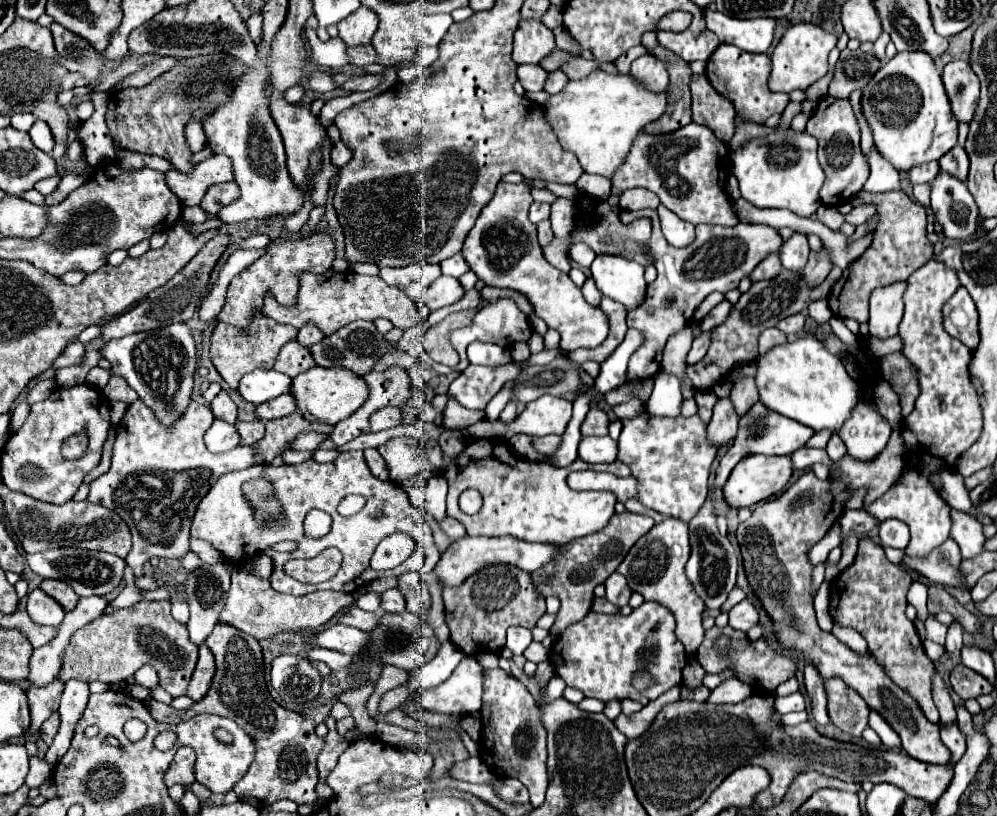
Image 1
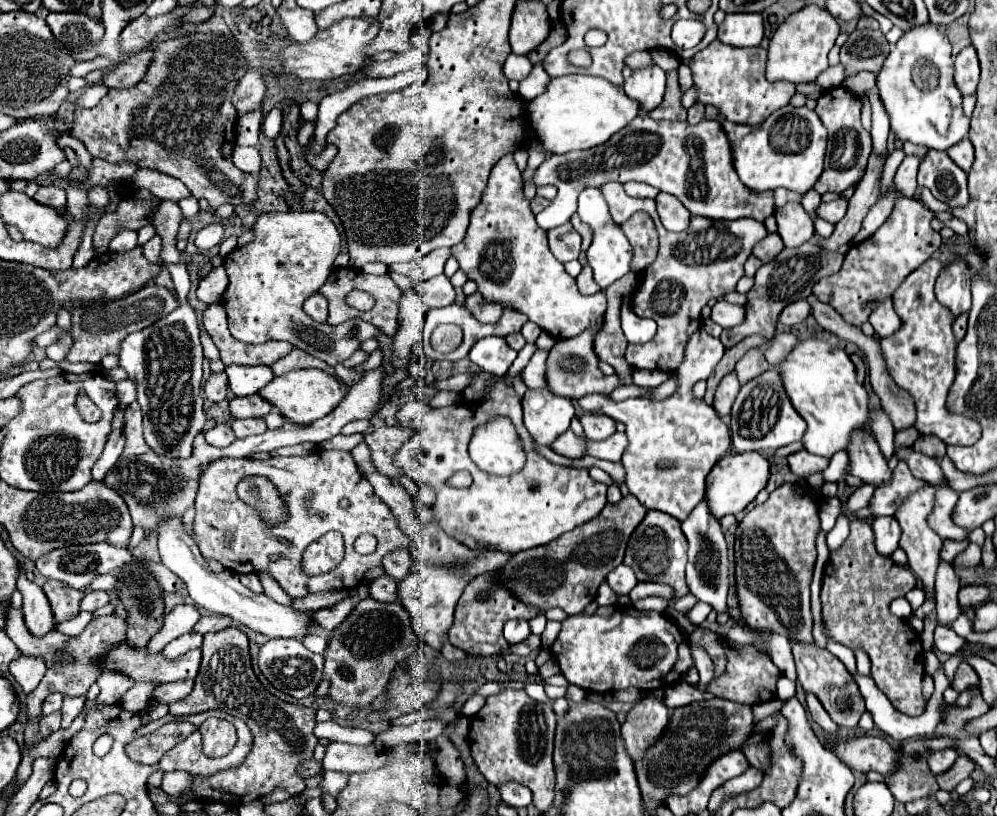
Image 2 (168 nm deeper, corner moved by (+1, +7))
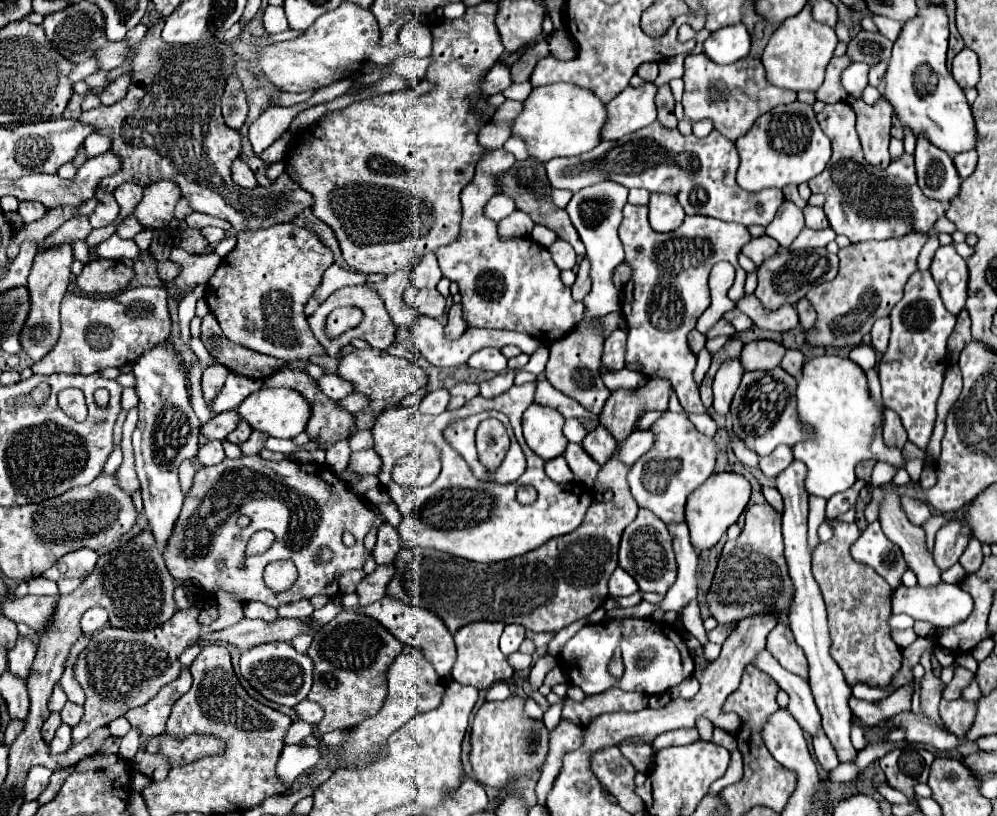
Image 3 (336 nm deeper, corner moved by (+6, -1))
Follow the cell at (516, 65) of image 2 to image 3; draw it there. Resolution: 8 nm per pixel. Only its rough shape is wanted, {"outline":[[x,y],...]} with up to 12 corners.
{"outline":[[496,63],[484,75],[484,95],[502,93],[510,83],[510,67]]}

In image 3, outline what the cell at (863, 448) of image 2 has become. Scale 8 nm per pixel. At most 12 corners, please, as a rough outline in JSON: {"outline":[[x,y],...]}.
{"outline":[[884,485],[880,523],[916,573],[940,583],[924,531],[912,525],[896,487]]}

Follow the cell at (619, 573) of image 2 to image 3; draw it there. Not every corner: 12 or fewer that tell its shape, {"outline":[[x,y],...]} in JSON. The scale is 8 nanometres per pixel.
{"outline":[[616,567],[608,587],[610,595],[632,595],[638,583]]}

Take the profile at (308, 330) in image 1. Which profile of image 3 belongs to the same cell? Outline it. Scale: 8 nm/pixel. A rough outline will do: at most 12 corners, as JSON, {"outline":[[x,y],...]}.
{"outline":[[336,263],[322,275],[322,283],[306,303],[306,315],[336,289],[362,285],[366,275],[346,271]]}

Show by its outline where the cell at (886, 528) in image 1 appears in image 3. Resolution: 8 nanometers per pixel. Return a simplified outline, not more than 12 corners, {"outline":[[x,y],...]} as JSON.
{"outline":[[870,523],[852,543],[854,561],[892,589],[908,569],[902,551]]}

